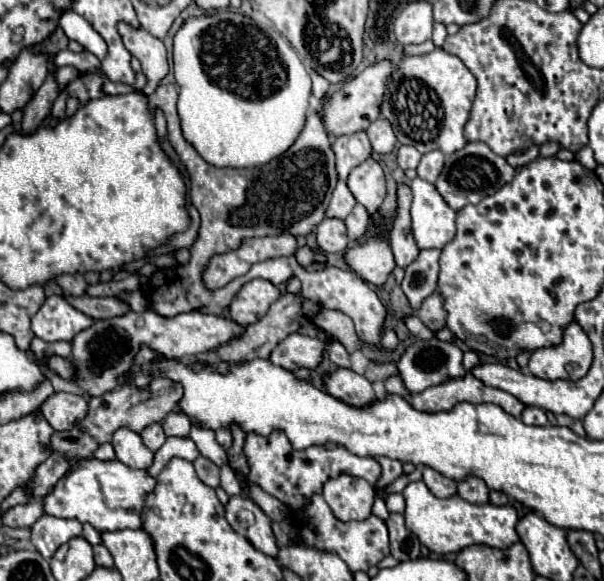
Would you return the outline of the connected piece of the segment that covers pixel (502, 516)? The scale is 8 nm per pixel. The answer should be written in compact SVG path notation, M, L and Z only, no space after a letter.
M423 481L409 483L403 491L405 497L405 521L407 527L419 537L419 541L433 553L447 555L447 553L459 553L465 547L471 545L491 545L495 549L505 549L519 541L517 537L517 521L519 515L515 507L511 505L477 505L461 499L459 495L439 499L435 497Z

